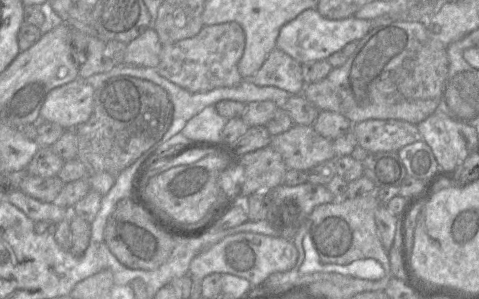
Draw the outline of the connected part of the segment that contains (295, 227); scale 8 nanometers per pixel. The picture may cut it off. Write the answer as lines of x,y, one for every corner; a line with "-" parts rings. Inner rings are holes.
309,182
297,186
280,184
269,190
269,198
270,206
265,220
280,233
280,237
291,241
316,206
331,203
335,200
335,196
325,185

